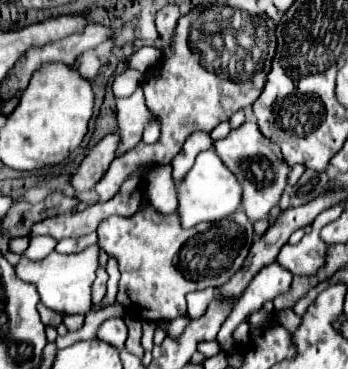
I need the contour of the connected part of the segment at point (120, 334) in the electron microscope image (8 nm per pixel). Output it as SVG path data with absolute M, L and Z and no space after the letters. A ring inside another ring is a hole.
M110 318L110 320L102 322L96 336L100 340L106 340L108 344L114 344L116 348L122 348L126 342L126 336L128 336L128 328L122 318Z

